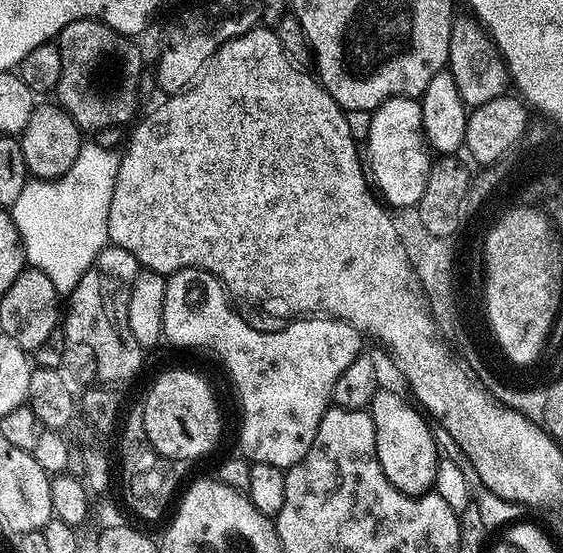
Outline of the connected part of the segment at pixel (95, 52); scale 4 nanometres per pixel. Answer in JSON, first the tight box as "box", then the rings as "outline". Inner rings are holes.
{"box":[53,17,144,130],"outline":[[[86,17],[80,21],[69,23],[59,33],[57,44],[61,51],[61,79],[59,86],[53,90],[53,93],[54,96],[59,96],[56,97],[58,104],[62,105],[63,110],[70,115],[73,123],[77,123],[79,130],[113,129],[126,126],[126,121],[132,120],[131,122],[134,122],[136,120],[136,82],[119,79],[107,87],[99,85],[98,79],[94,77],[99,59],[105,55],[111,57],[114,53],[119,52],[123,52],[127,56],[127,65],[133,71],[144,68],[142,51],[127,41],[130,40],[126,36],[116,33],[105,22],[96,21],[94,17]]]}

